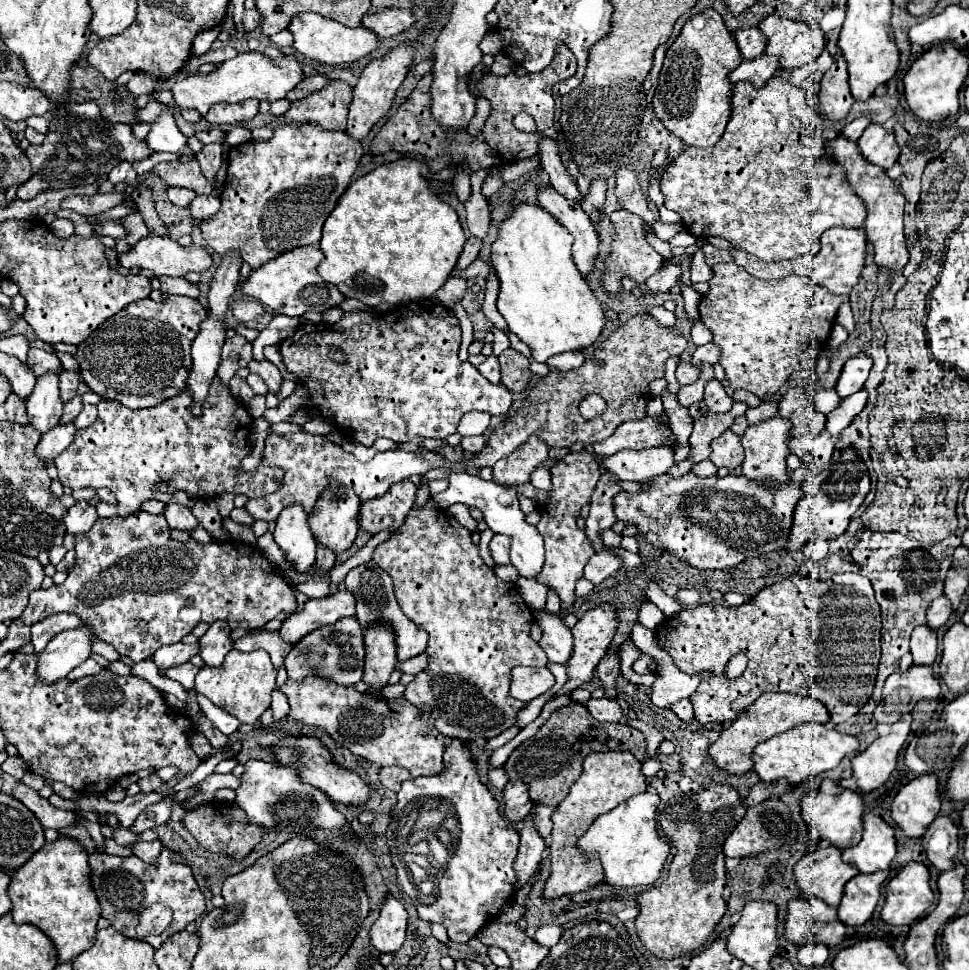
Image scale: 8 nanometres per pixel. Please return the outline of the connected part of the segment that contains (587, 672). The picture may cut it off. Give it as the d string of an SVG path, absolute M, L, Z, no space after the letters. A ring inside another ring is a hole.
M600 605L596 609L590 609L582 615L582 619L572 627L572 635L574 635L574 651L572 651L572 657L568 659L566 663L566 673L568 673L568 681L564 683L562 687L562 693L564 691L574 691L576 687L588 683L594 675L594 669L598 665L598 661L604 657L614 633L616 633L616 625L618 625L618 619L616 619L616 611L612 605Z

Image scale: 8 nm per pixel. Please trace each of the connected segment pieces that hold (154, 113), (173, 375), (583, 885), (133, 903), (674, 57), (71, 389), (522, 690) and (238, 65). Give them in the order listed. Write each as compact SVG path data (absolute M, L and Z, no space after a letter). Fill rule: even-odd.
M152 101L151 103L152 104L147 104L141 111L138 111L139 123L152 123L162 111L167 109L161 103L155 101Z
M164 295L164 301L152 301L142 299L136 303L126 305L116 315L106 319L92 335L88 335L78 347L76 347L76 361L80 363L80 375L82 381L100 397L118 401L128 409L148 409L156 407L162 401L180 395L186 389L186 381L192 369L192 357L190 347L196 335L200 333L202 321L208 317L206 309L200 305L200 301L192 297L178 297L178 295Z
M630 751L590 753L584 759L584 769L580 779L570 787L568 797L552 813L554 827L552 827L552 835L548 843L552 867L544 887L544 899L556 899L562 895L584 891L604 879L604 873L600 871L600 863L596 855L592 857L592 861L582 859L582 855L576 851L576 841L580 839L580 835L584 835L584 831L588 831L588 827L594 823L598 815L612 811L620 803L644 791L646 791L646 779L640 773L638 759Z
M164 847L164 851L158 857L158 863L144 863L142 859L130 855L130 857L114 857L108 853L92 853L90 855L90 881L92 889L100 901L102 907L102 917L110 921L110 925L126 935L126 937L140 937L146 943L150 943L154 949L162 945L164 939L168 939L172 933L182 931L188 923L196 921L204 911L206 911L206 901L204 895L192 875L192 869L184 863L174 863L172 855L176 851ZM154 905L164 905L172 913L170 925L162 933L148 933L144 935L140 923L142 923L142 913Z
M706 9L690 17L676 41L666 51L666 59L660 71L660 83L652 97L656 117L670 133L680 137L684 145L716 145L724 133L730 115L732 85L728 83L728 73L740 63L740 51L720 13L716 13L714 9Z
M62 371L60 373L60 399L62 399L62 403L66 403L68 399L76 397L78 383L80 383L78 373L72 373L72 371Z
M514 667L510 695L518 701L532 701L554 685L554 675L546 667Z
M252 51L252 53L238 53L234 59L224 61L218 69L212 73L196 73L188 75L182 81L178 81L172 87L172 97L176 107L174 113L180 113L184 109L195 109L204 115L212 105L222 103L240 103L244 99L255 98L260 101L275 101L286 97L290 89L294 89L300 79L304 77L298 61L290 55L282 55L278 59L268 59L266 55ZM190 103L190 105L188 105Z

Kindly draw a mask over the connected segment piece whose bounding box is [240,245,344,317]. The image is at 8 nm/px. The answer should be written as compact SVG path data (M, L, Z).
M316 245L292 249L288 253L282 253L280 257L264 263L260 269L254 269L250 273L250 277L242 283L240 291L246 297L252 297L252 299L262 301L274 313L292 315L292 317L294 315L296 317L302 317L308 311L324 313L326 309L336 307L344 297L340 295L340 291L336 291L336 287L332 287L330 283L326 285L326 281L318 275L316 267L322 261L324 261L324 253Z

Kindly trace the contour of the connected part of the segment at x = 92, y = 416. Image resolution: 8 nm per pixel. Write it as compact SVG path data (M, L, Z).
M84 405L82 411L78 413L78 417L72 421L76 429L86 429L96 421L98 413L96 413L96 405Z

